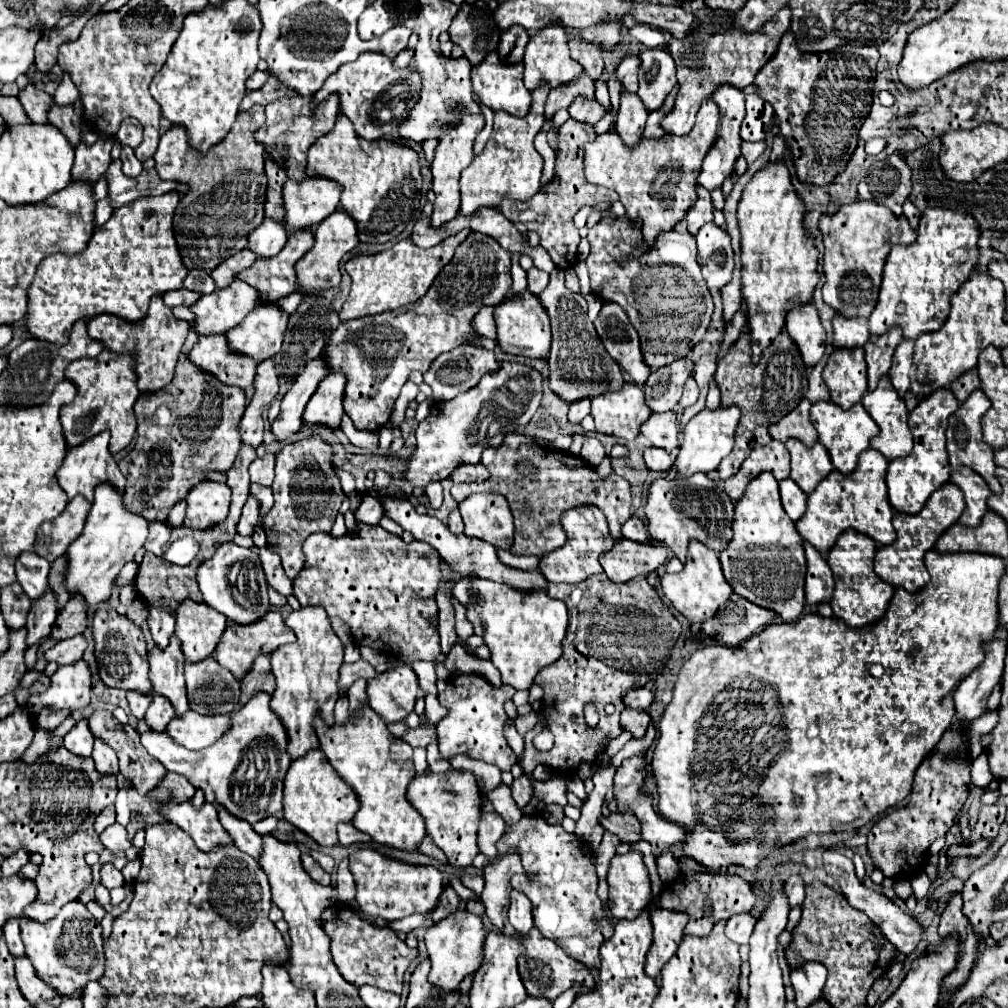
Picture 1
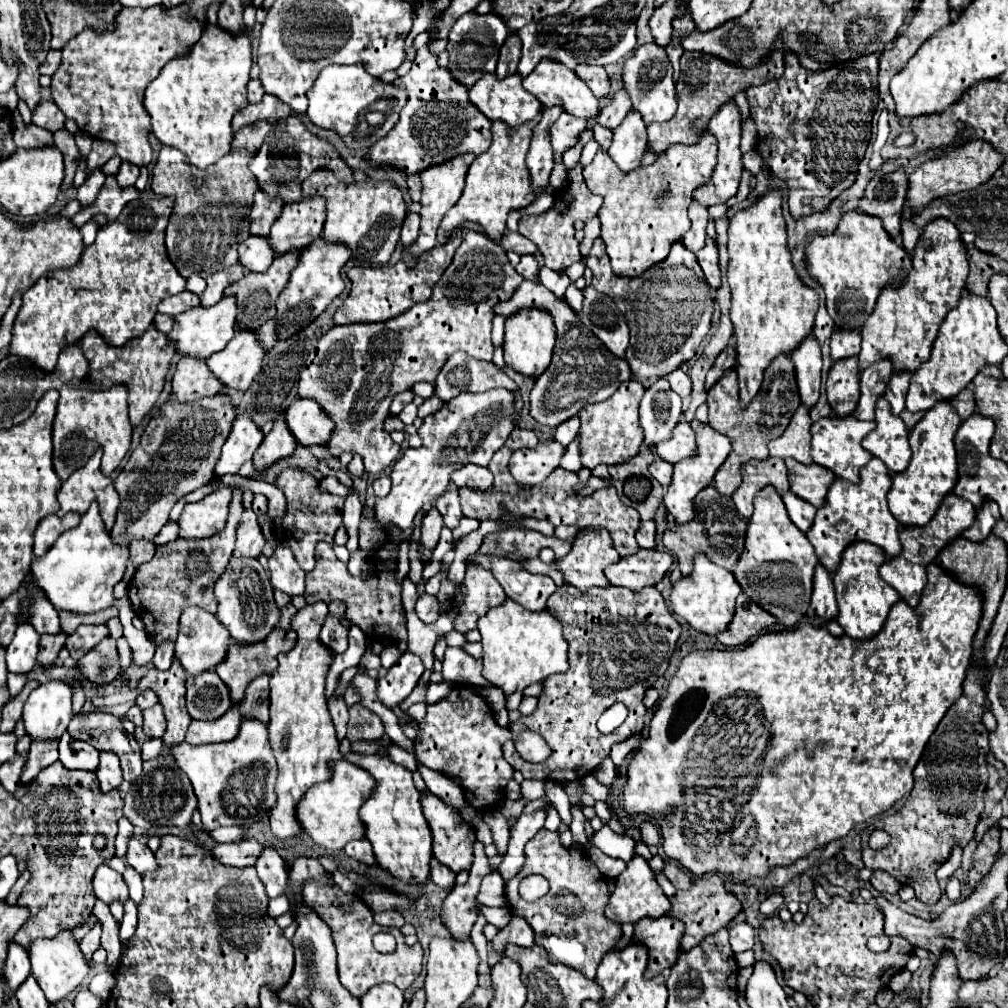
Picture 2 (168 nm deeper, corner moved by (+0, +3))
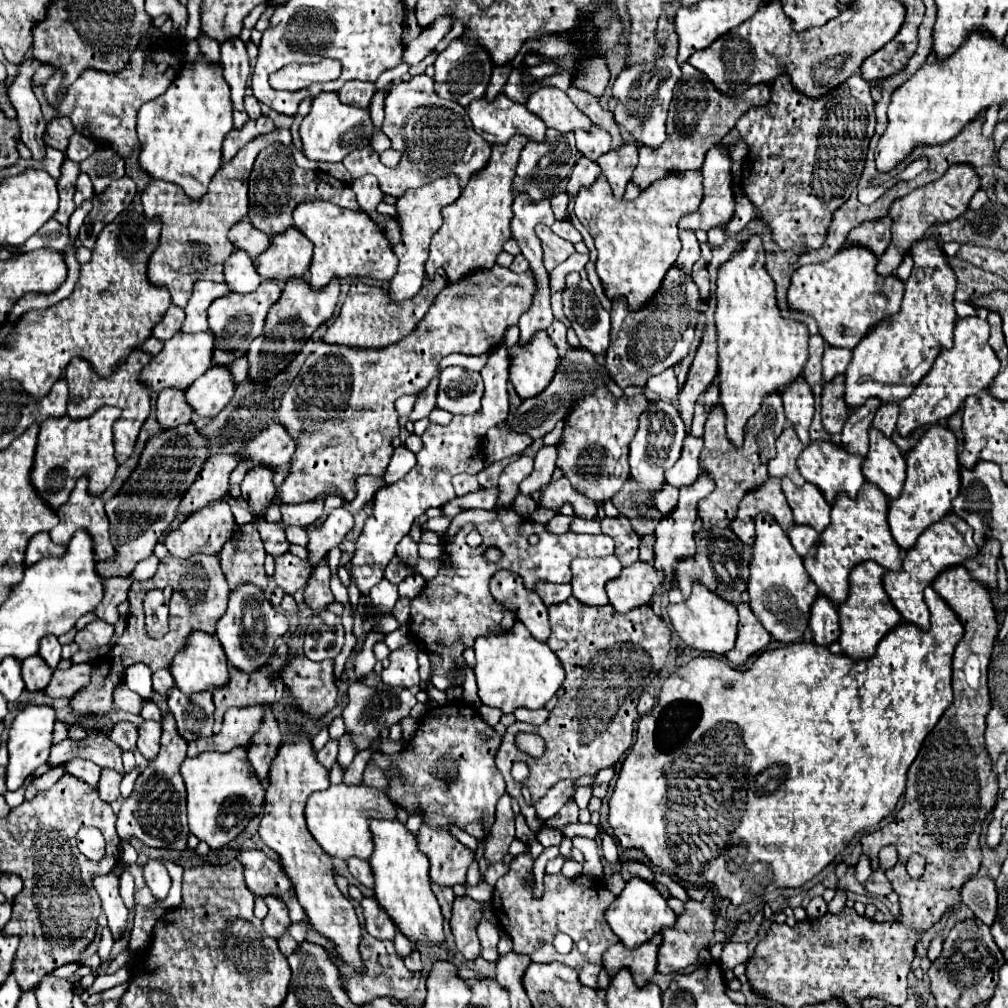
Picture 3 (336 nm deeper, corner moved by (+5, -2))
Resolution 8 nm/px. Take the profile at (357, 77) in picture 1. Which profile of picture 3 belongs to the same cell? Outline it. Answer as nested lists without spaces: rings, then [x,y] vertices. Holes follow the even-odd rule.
[[[323,91],[315,95],[311,103],[311,111],[309,115],[305,115],[299,127],[299,135],[305,147],[305,157],[311,161],[331,161],[331,163],[343,161],[343,157],[353,149],[361,149],[363,145],[369,145],[369,139],[373,133],[375,133],[375,127],[373,127],[369,109],[341,103],[339,93],[335,91],[331,93]]]

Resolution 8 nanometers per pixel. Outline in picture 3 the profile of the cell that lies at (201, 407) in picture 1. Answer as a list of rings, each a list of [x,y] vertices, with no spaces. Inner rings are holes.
[[[191,421],[181,427],[173,427],[173,431],[161,429],[145,443],[137,467],[131,471],[121,491],[105,503],[105,511],[111,521],[111,539],[117,555],[113,563],[97,563],[99,575],[129,575],[141,559],[153,553],[155,543],[171,529],[171,523],[177,517],[181,495],[185,495],[185,491],[193,485],[193,479],[201,473],[209,451],[209,439]]]

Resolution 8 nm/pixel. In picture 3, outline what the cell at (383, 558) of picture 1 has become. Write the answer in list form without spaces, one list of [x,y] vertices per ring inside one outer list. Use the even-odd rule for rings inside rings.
[[[323,559],[321,563],[317,563],[313,567],[313,575],[309,577],[305,591],[303,591],[303,599],[307,603],[307,607],[311,611],[323,611],[329,603],[335,601],[331,589],[329,589],[329,565],[327,559]]]

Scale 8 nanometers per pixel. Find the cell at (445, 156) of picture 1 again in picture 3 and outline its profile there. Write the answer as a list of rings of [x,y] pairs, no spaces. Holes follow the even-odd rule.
[[[445,175],[445,177],[435,179],[433,183],[429,183],[425,187],[405,191],[405,195],[397,201],[397,219],[401,223],[401,243],[393,247],[393,251],[399,259],[397,273],[389,285],[393,301],[399,303],[403,299],[409,299],[421,289],[421,283],[425,279],[425,261],[429,255],[429,243],[431,243],[433,233],[443,223],[441,209],[451,205],[453,201],[457,201],[459,195],[461,195],[461,187],[457,183],[457,175]]]

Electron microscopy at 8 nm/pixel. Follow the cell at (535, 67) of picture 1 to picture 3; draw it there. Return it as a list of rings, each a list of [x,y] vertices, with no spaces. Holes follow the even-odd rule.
[[[541,87],[527,99],[527,109],[539,115],[547,127],[553,127],[561,133],[575,129],[589,129],[589,117],[583,111],[577,111],[573,101],[557,87]]]

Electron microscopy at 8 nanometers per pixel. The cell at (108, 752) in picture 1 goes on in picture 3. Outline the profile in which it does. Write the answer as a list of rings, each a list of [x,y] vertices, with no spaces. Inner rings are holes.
[[[103,769],[101,771],[101,779],[99,779],[99,785],[97,785],[97,791],[99,791],[99,797],[107,803],[115,801],[119,797],[119,783],[121,783],[121,775],[113,769]]]

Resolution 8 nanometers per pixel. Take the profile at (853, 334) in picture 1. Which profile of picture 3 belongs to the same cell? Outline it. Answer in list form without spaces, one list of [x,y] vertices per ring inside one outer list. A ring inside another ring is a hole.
[[[825,347],[823,355],[823,381],[831,381],[835,375],[843,373],[851,359],[851,349],[839,349],[839,347]]]

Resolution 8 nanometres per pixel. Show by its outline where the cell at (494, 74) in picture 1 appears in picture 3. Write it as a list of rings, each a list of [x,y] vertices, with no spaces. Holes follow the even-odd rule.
[[[499,93],[493,101],[487,101],[485,97],[481,99],[473,99],[473,103],[467,107],[467,113],[473,121],[473,129],[487,141],[487,143],[507,143],[513,135],[525,135],[529,141],[541,141],[545,139],[545,123],[541,117],[533,115],[531,111],[527,111],[527,107],[523,103],[513,103],[513,99],[509,99],[505,93]]]

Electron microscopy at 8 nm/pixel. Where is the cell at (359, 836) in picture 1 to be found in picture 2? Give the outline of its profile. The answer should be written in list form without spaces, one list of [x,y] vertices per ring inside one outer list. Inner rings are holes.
[[[362,838],[362,840],[354,840],[354,842],[348,842],[348,844],[344,846],[344,852],[346,852],[346,856],[350,856],[350,858],[354,858],[354,860],[366,864],[366,866],[376,864],[376,858],[374,858],[374,854],[372,854],[372,846],[370,846],[370,842],[364,840],[364,838]]]

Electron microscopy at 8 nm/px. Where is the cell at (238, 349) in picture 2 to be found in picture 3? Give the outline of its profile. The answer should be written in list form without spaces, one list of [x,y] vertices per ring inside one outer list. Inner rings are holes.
[[[213,365],[205,375],[201,375],[201,379],[197,379],[197,383],[193,383],[193,387],[185,391],[185,397],[201,417],[215,417],[231,401],[235,389],[237,383],[233,381],[231,367]]]

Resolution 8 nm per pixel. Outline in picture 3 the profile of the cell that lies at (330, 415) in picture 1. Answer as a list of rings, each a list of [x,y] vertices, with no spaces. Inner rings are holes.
[[[273,423],[267,429],[263,429],[257,437],[253,437],[239,453],[243,459],[251,457],[253,467],[257,465],[269,465],[269,467],[279,467],[291,461],[293,453],[297,449],[295,439],[281,427],[281,423]]]

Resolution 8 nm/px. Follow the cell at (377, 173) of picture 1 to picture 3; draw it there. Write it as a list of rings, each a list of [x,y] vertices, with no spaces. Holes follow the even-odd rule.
[[[315,199],[297,205],[297,209],[293,211],[293,223],[315,245],[309,269],[309,285],[315,289],[325,287],[333,275],[391,279],[397,271],[397,257],[385,237],[381,223],[377,223],[363,209],[345,211],[343,207],[325,203],[323,199]]]

